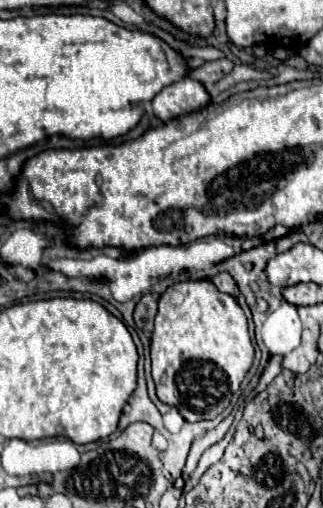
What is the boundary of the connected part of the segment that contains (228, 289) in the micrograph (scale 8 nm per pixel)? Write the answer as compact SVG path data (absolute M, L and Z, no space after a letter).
M220 272L220 274L212 276L210 280L218 286L220 292L226 292L226 294L234 294L236 292L236 282L234 282L234 278L228 272Z

